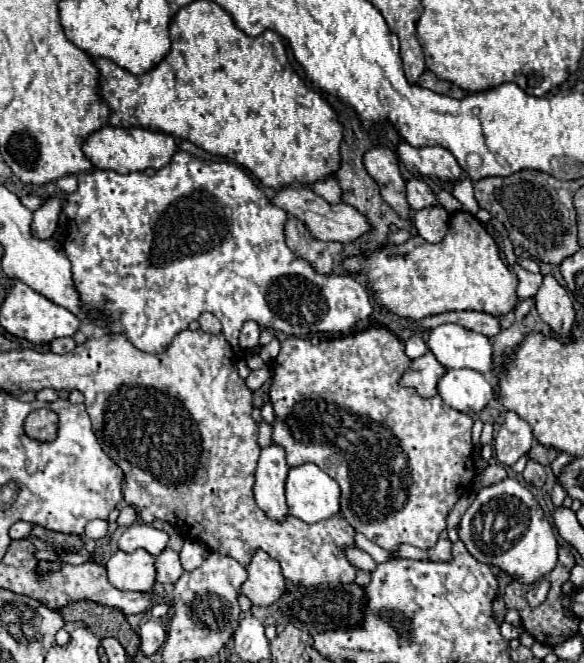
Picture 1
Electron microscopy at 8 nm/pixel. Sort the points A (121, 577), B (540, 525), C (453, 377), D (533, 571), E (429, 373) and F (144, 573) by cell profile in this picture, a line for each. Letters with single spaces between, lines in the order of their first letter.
A F
B D
C
E

